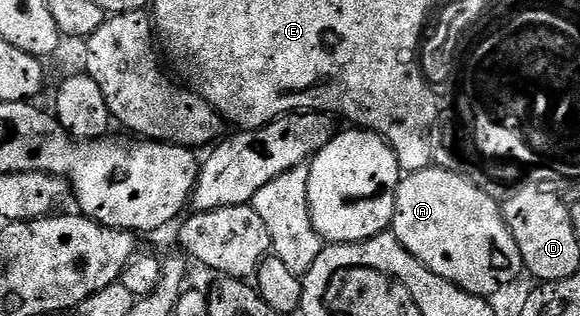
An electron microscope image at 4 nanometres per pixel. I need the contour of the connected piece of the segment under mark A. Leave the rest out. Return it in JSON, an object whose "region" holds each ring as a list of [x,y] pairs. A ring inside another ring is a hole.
{"region":[[[446,168],[435,169],[407,174],[400,181],[395,190],[394,236],[418,262],[424,262],[437,276],[471,294],[492,296],[524,273],[521,252],[509,232],[500,203],[474,181],[471,183],[470,177],[463,177],[457,171]]]}

